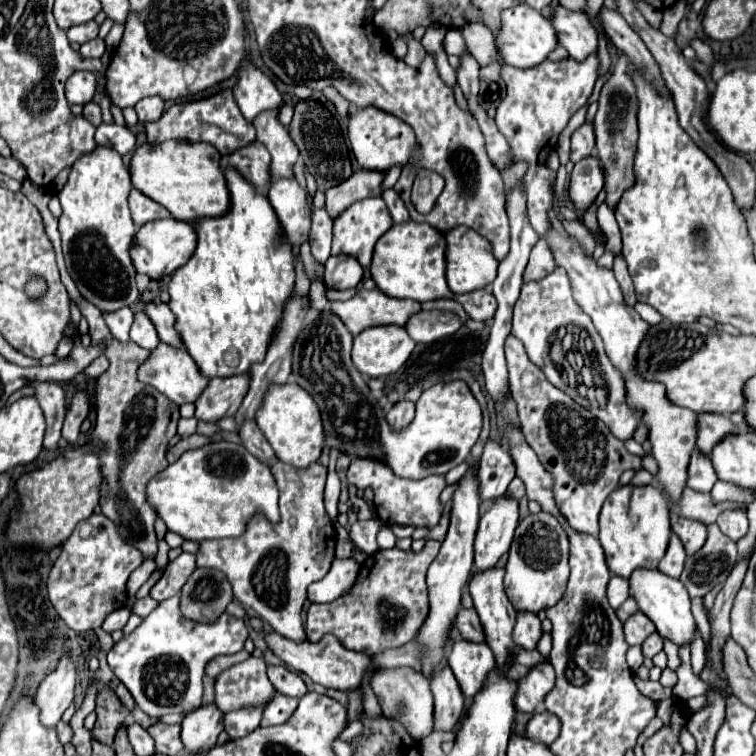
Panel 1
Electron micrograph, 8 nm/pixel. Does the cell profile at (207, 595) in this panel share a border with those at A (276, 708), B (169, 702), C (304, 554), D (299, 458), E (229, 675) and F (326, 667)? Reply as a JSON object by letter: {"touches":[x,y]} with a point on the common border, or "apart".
{"A":"apart","B":{"touches":[193,620]},"C":{"touches":[223,573]},"D":"apart","E":"apart","F":"apart"}

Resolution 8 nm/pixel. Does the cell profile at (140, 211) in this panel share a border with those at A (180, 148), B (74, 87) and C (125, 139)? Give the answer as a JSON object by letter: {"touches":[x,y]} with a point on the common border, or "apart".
{"A":{"touches":[153,200]},"B":"apart","C":"apart"}

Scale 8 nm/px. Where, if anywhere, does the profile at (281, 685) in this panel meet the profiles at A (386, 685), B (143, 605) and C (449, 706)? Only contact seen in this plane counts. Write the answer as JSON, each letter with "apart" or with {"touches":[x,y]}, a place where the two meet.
{"A":"apart","B":"apart","C":"apart"}

